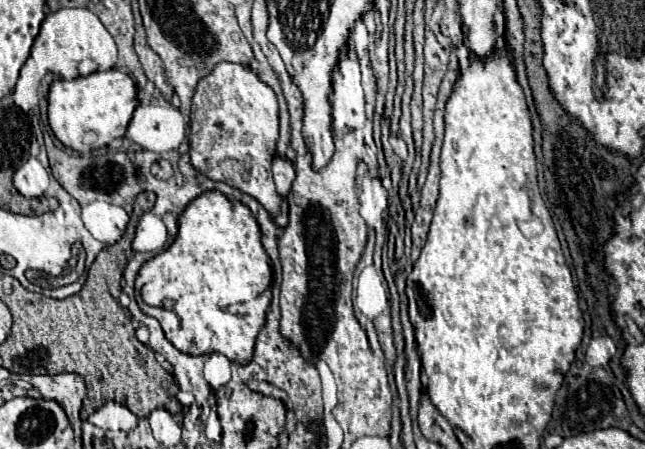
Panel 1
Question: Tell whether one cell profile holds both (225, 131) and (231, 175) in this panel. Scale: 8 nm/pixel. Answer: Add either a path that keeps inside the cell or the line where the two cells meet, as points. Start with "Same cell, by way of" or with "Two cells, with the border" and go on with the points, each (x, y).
Same cell, by way of (242, 163)

